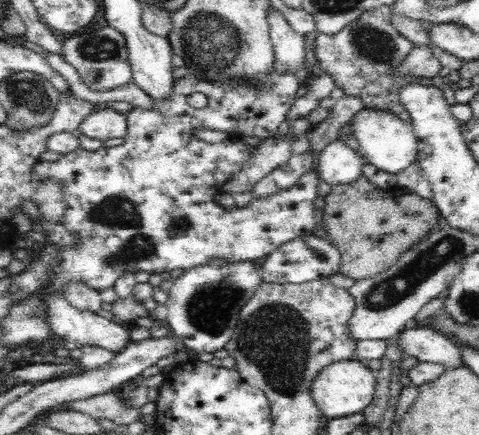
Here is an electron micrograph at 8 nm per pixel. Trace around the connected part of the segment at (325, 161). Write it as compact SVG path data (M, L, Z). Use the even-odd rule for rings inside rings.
M330 142L320 152L319 178L332 186L355 182L363 177L363 159L344 142Z

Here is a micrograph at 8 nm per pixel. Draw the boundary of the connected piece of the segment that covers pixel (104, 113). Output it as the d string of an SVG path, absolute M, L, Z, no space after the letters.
M104 108L90 113L80 124L78 130L88 138L107 141L123 138L127 134L125 115L114 109Z

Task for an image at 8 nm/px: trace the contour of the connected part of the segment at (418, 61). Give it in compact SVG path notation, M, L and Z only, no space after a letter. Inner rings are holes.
M430 45L416 46L409 52L405 60L400 62L395 72L432 78L438 75L442 68L442 63L436 58Z

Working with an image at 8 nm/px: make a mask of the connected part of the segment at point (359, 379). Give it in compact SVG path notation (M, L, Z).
M342 360L325 366L312 381L311 395L313 402L327 419L346 417L363 412L372 402L376 392L375 371L369 369L364 362L354 360Z

